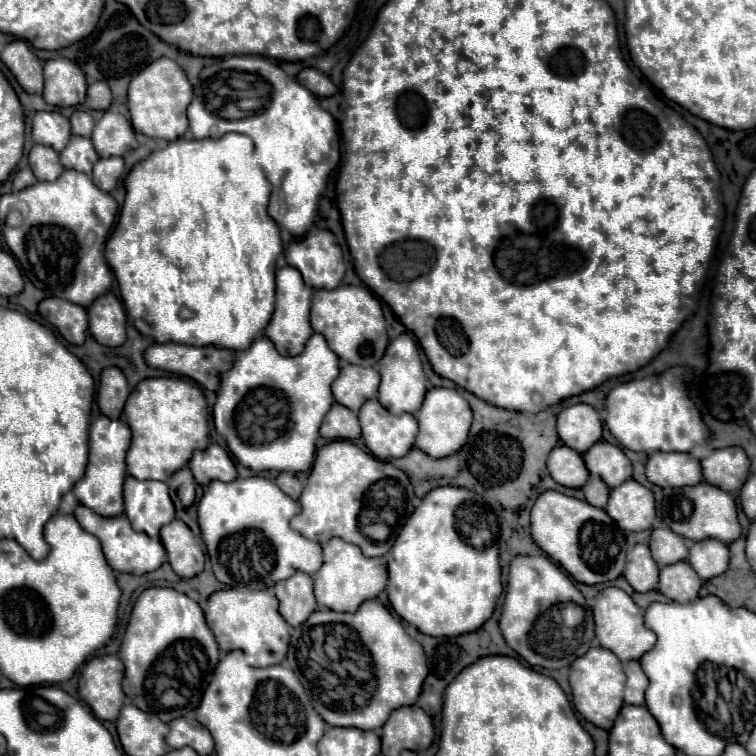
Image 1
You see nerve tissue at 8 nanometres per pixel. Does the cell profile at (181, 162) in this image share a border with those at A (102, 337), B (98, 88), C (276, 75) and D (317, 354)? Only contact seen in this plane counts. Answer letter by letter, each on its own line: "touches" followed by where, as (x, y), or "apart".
A: touches (124, 308)
B: apart
C: touches (257, 164)
D: touches (249, 345)

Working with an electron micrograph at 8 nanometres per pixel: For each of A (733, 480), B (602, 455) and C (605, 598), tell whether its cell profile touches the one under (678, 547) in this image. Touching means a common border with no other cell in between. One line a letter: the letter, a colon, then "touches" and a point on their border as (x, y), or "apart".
A: apart
B: apart
C: apart

